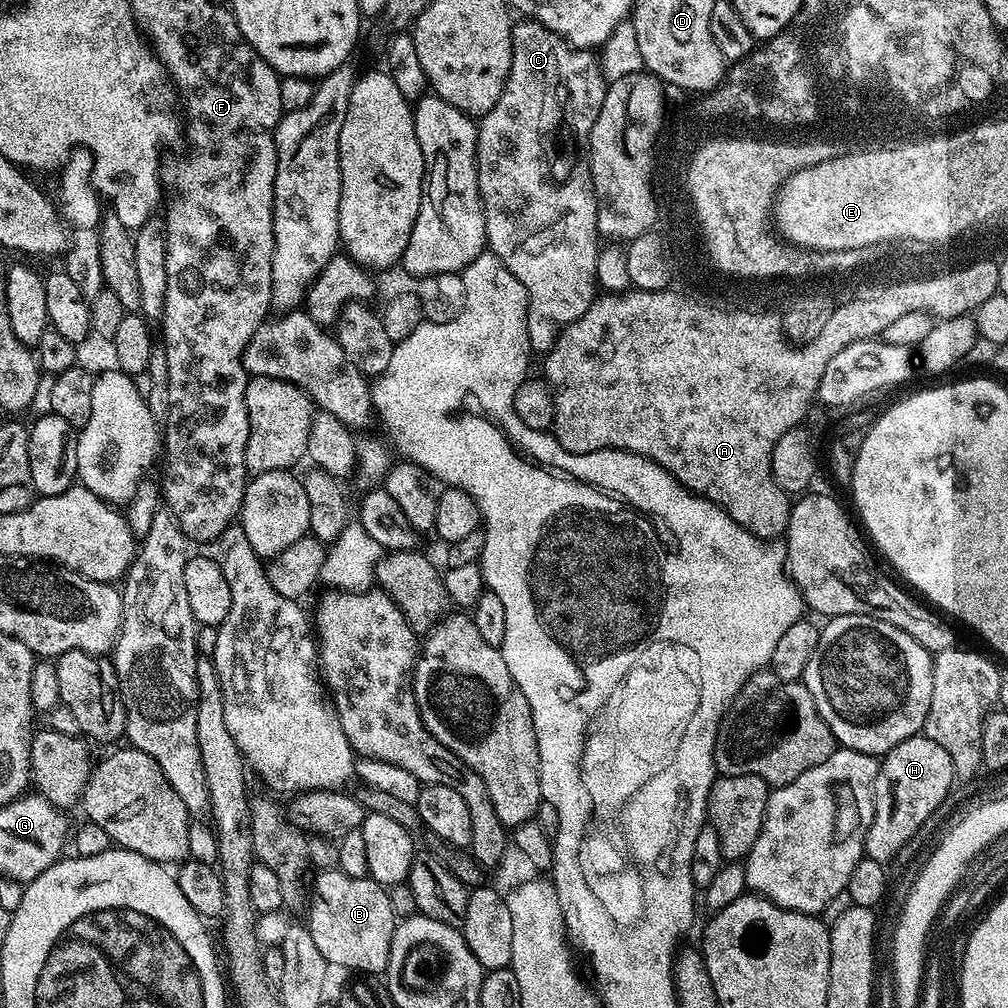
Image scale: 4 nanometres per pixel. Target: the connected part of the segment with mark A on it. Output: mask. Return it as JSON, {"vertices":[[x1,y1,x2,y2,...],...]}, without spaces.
{"vertices":[[629,290,623,294,604,294,592,301,590,310,586,310,586,314,582,314,582,318,578,318,570,326,566,326,562,330,562,334,557,338,556,345,546,353,548,360,544,364,543,375,546,377,547,383,550,385,556,397,556,422,554,425,554,435,556,440,567,450,574,454,586,454,587,452,597,452,603,448,616,448,620,452,633,452,639,456,647,456,653,460,658,466,662,466,672,475,673,478,680,483,683,488,687,488,695,496,703,497,712,504,716,504,719,508,724,509,724,513,734,522,738,522,738,526,742,526,748,531,751,536,763,542,772,542,777,538,783,537,788,530,788,513,790,511,790,496,789,493,783,492,781,488,774,482,774,474,772,473,772,451,778,442,778,438,782,438,782,434,786,434,791,428,799,428,805,423,804,415,808,412,808,407,811,406,812,400,817,399,818,389,820,387,820,379,822,374,826,374,826,366,830,366,830,358,834,358,834,354,839,354,841,350,846,350,846,346,852,344,852,336,850,334,836,334,828,330,828,334,824,332,824,338,818,344,812,345,812,348,805,349,805,352,788,352,783,344,778,342,776,336,772,336,770,332,738,332,738,328,718,328,718,326,688,326,688,314,670,314,672,310,662,310,662,291,658,292,641,292,639,290]]}

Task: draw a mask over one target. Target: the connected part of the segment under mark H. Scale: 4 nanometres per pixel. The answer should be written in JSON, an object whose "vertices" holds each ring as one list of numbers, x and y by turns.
{"vertices":[[917,734,898,742,880,760,880,773,874,786,874,818,866,834,864,855,887,865,916,835,920,827,939,810,952,788,954,773,950,754,929,736]]}

